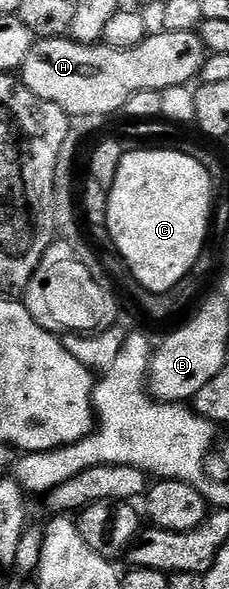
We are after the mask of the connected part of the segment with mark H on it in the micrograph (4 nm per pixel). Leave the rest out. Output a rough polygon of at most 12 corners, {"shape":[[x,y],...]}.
{"shape":[[162,30],[117,50],[32,43],[23,84],[68,116],[190,85],[208,51]]}

